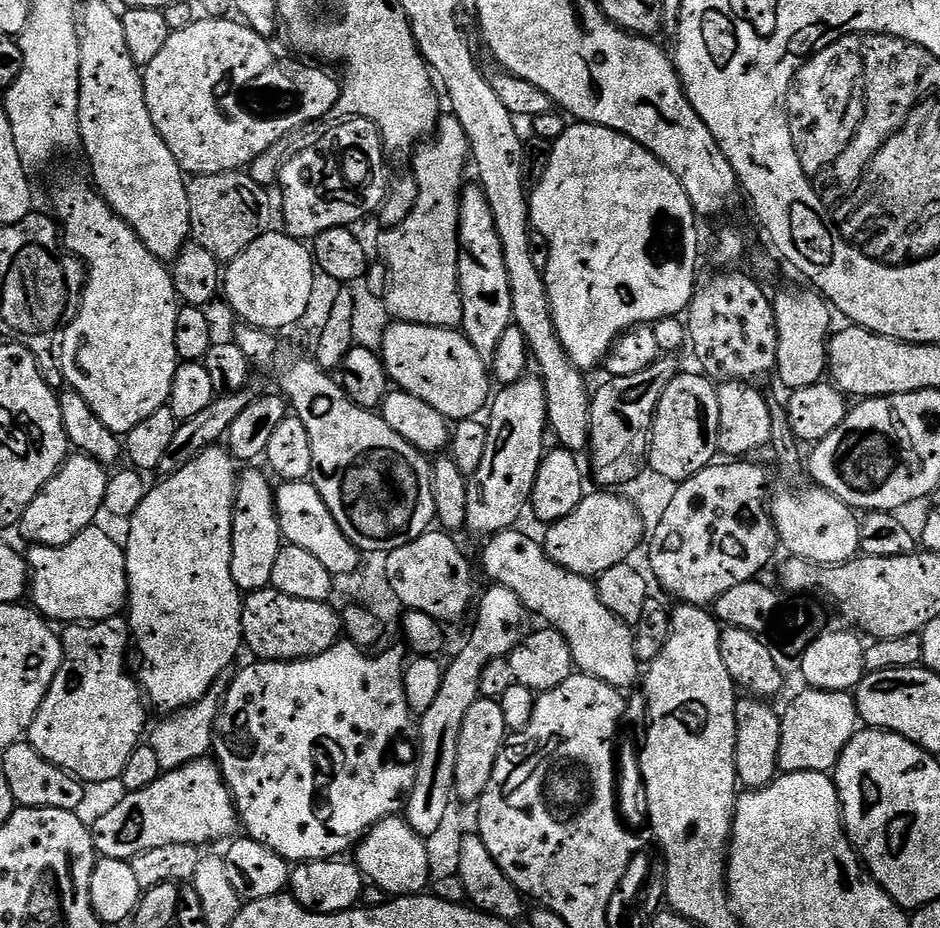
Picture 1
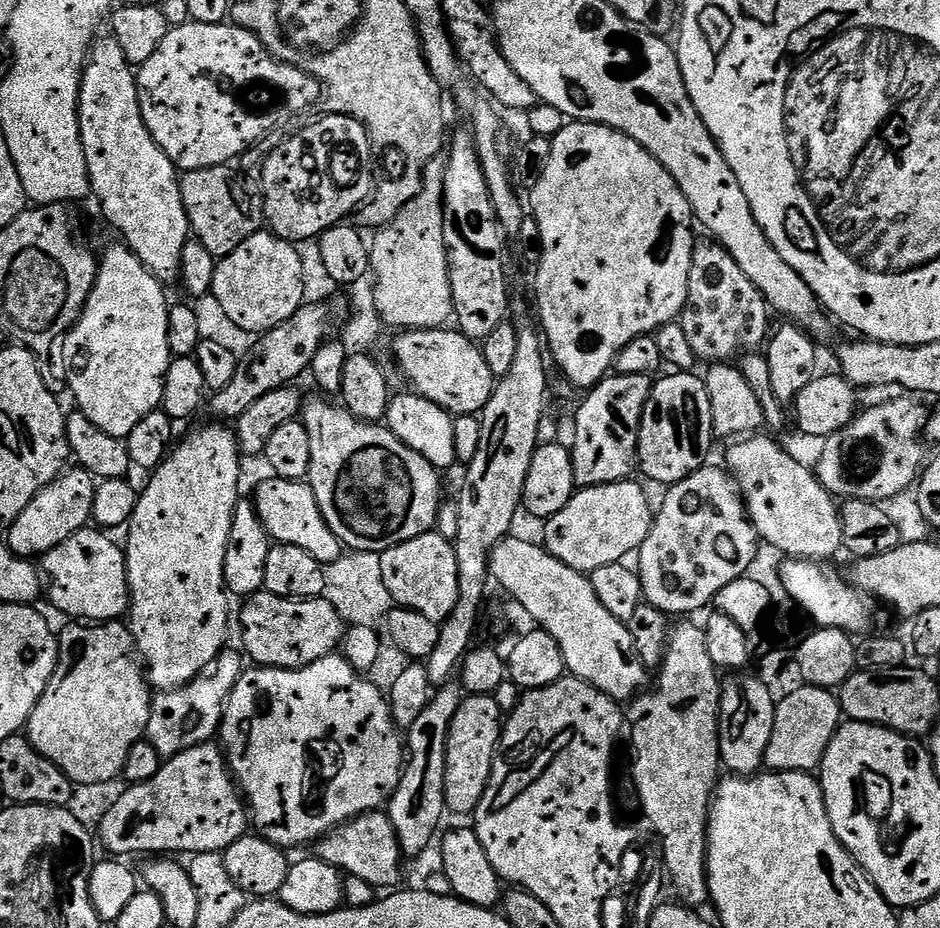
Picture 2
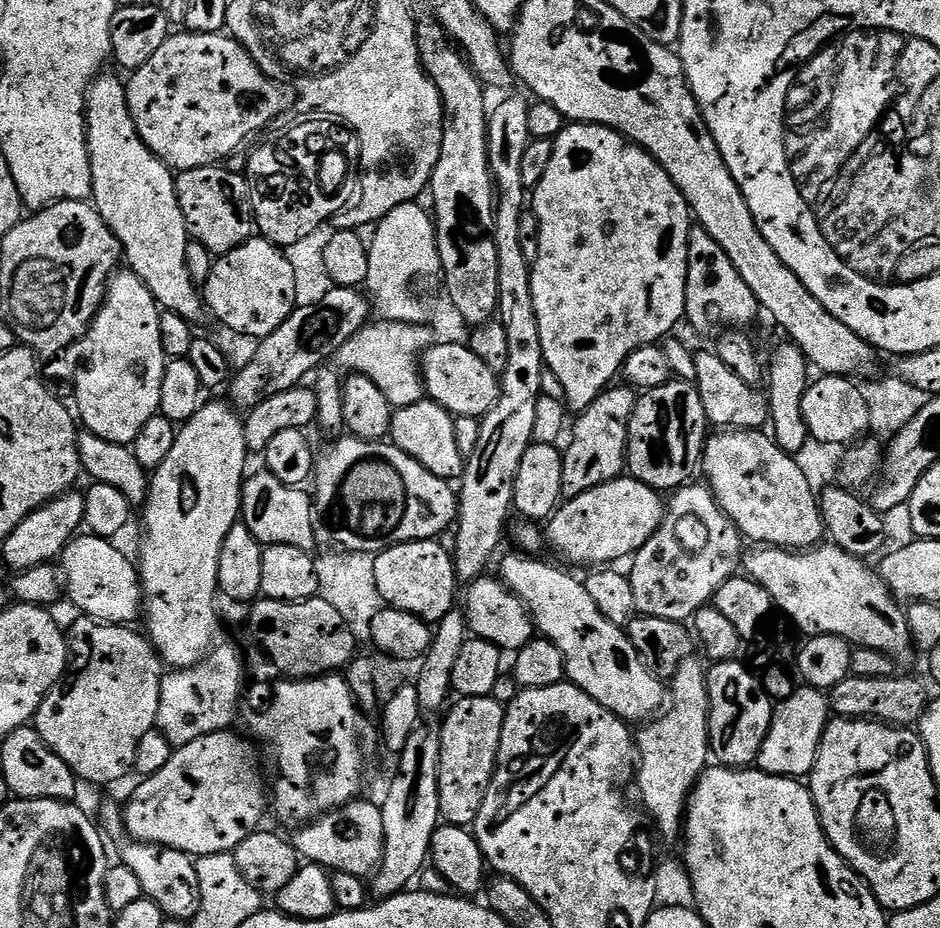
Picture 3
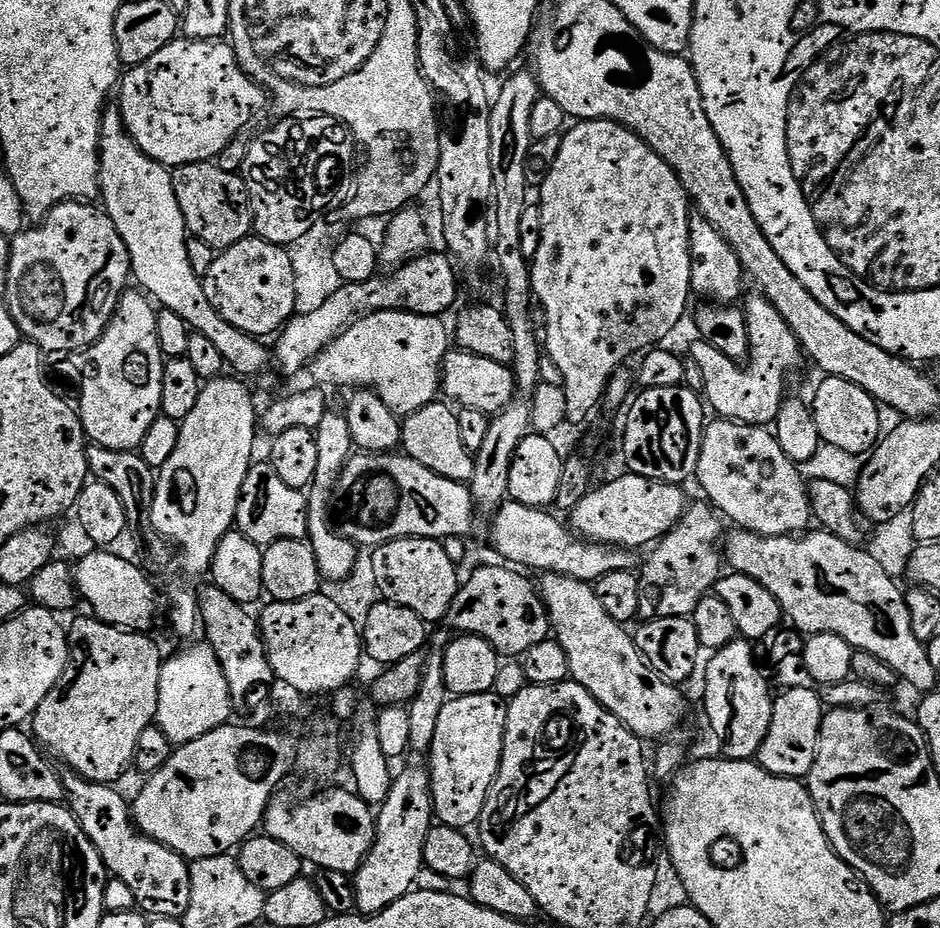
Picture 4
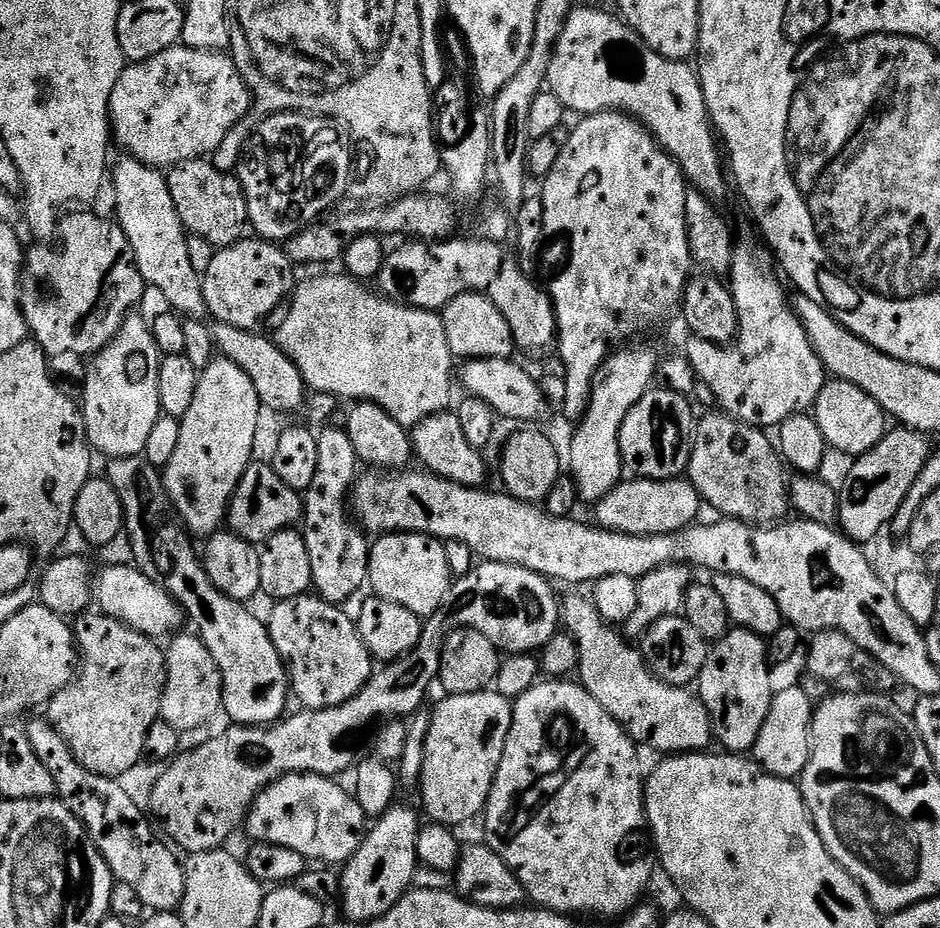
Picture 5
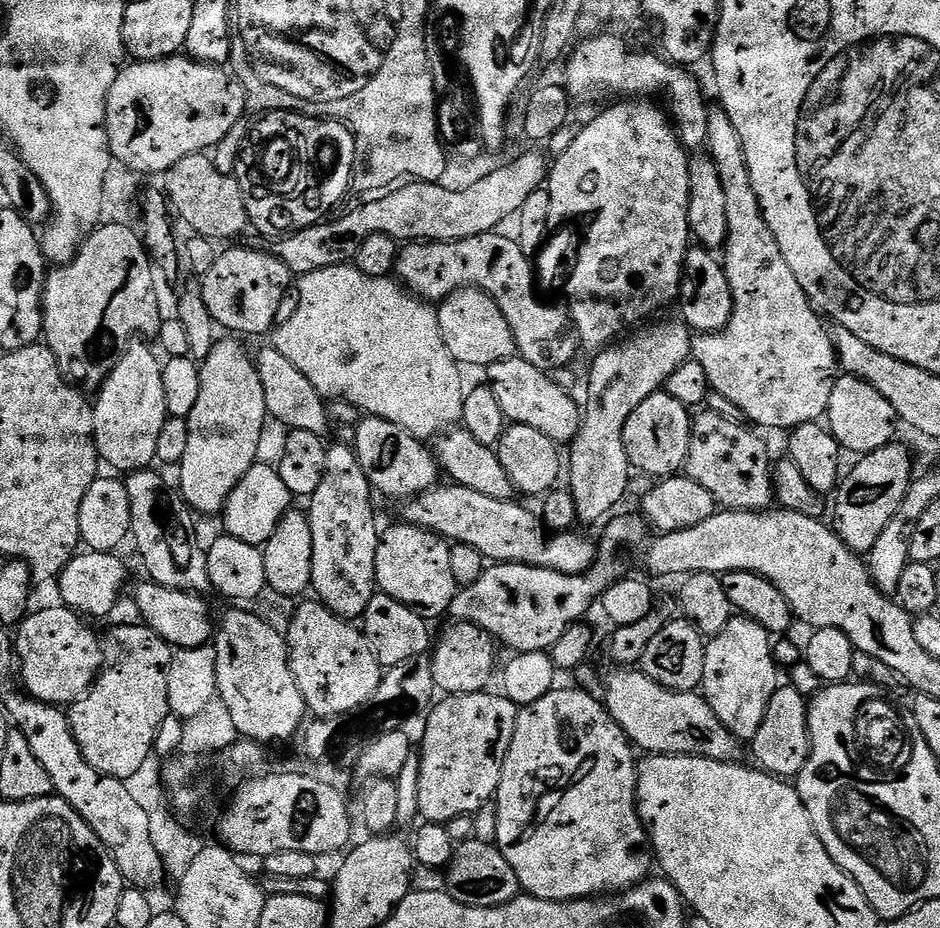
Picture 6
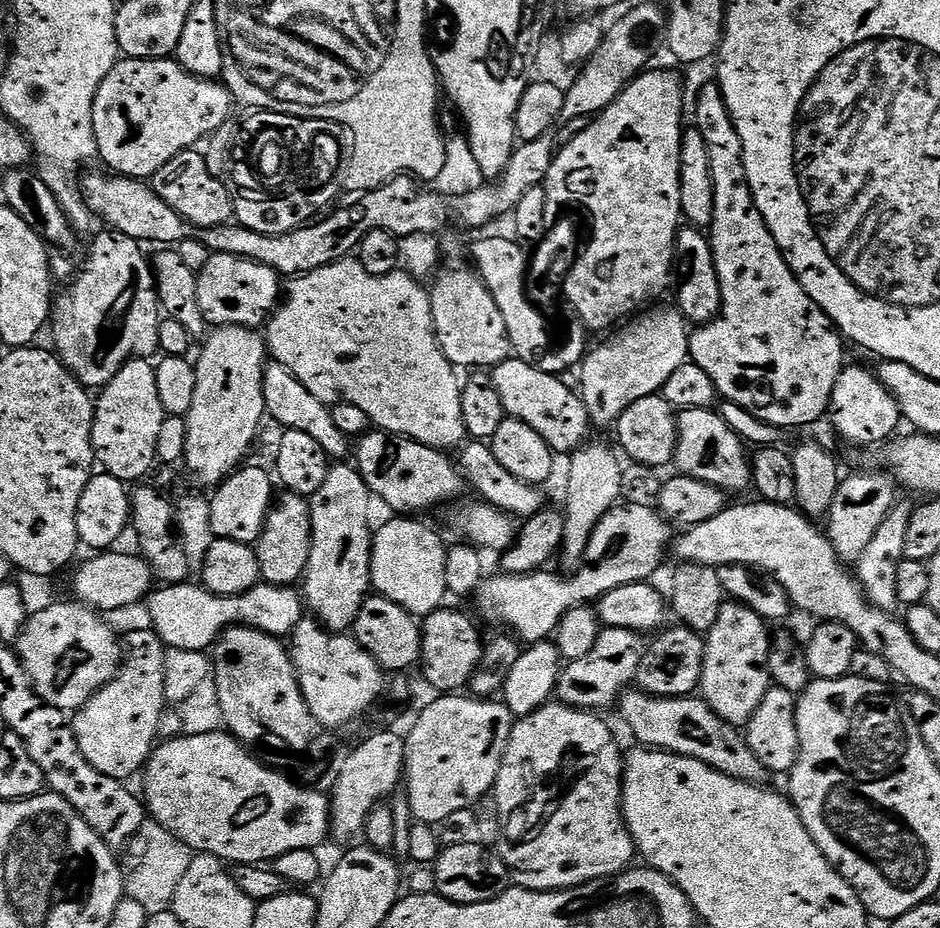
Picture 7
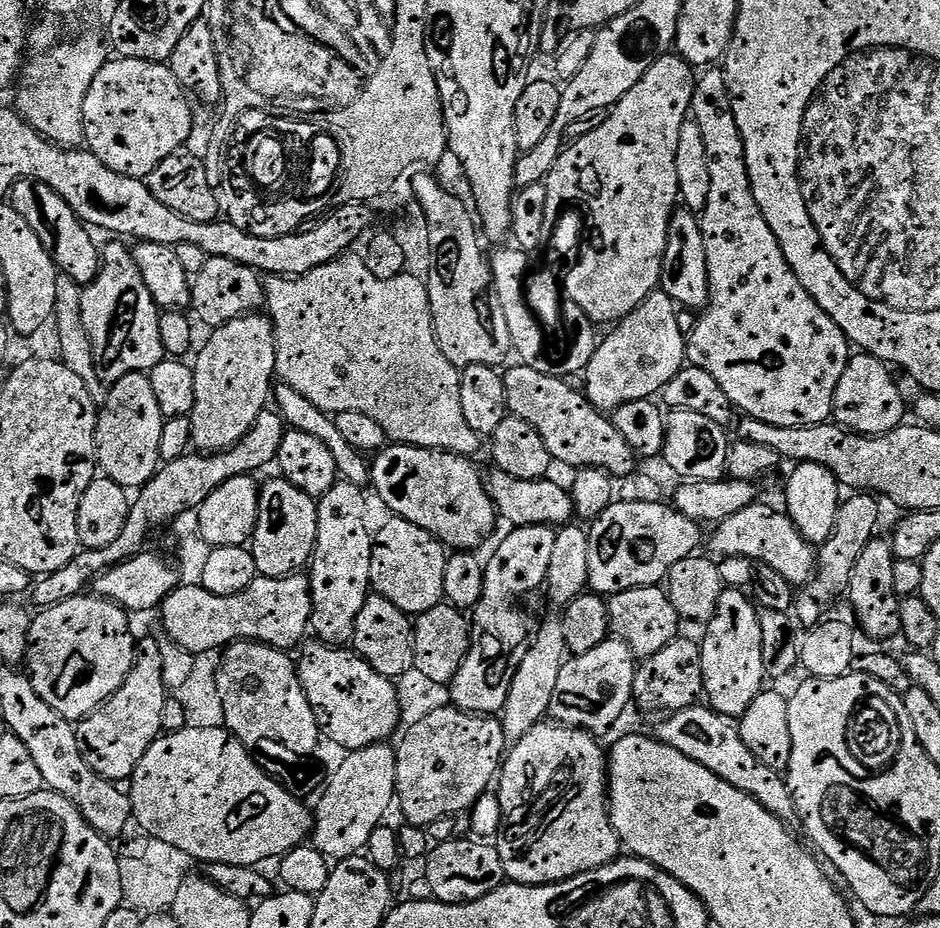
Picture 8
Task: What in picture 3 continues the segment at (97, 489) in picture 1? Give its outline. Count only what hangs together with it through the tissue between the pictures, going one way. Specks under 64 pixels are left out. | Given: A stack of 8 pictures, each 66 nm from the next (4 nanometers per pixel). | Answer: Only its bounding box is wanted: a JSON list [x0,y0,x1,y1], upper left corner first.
[2,491,84,574]

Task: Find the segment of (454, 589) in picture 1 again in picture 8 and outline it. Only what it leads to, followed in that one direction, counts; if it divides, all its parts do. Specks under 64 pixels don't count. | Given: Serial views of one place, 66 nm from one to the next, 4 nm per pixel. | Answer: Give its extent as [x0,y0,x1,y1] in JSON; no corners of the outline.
[370,518,449,614]

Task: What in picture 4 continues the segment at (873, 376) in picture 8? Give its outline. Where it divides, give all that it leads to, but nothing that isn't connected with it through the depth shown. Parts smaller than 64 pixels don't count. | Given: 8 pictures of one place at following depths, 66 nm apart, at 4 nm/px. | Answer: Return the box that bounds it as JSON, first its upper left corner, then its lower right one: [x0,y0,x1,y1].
[810,375,882,457]

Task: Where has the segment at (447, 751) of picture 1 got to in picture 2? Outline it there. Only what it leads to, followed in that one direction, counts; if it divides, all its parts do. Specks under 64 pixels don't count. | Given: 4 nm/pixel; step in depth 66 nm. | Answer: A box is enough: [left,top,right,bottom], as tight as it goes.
[386,683,465,858]

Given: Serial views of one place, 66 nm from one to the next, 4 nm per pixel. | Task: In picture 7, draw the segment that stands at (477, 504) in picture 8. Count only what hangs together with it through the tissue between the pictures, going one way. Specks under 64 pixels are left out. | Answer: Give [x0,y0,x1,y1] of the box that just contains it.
[354,430,466,514]

